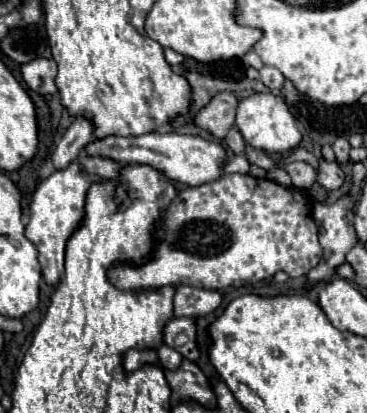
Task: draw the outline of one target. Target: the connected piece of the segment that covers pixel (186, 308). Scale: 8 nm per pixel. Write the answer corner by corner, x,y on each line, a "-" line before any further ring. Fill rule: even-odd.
178,285
174,293
174,315
176,317
198,317
214,311
220,305
222,297
216,291
196,289

